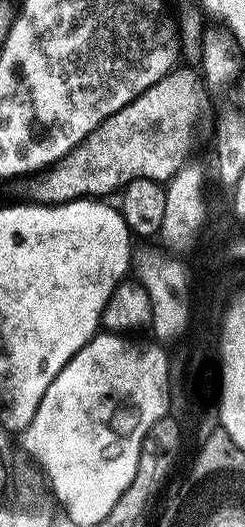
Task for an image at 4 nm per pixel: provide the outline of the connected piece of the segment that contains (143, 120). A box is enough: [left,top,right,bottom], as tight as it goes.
[24,67,207,205]

